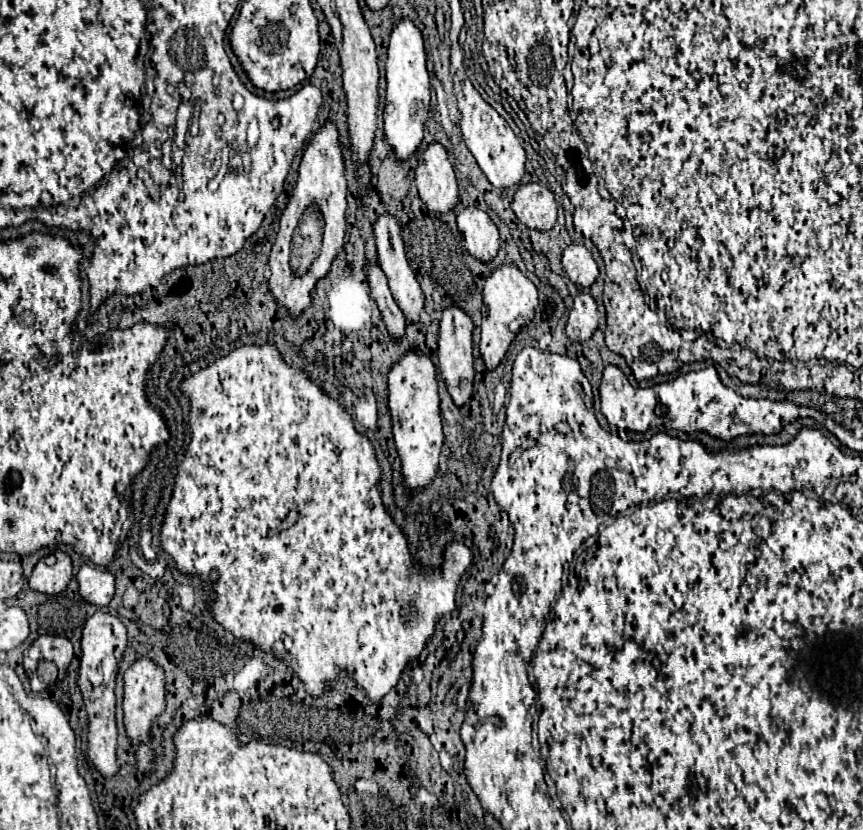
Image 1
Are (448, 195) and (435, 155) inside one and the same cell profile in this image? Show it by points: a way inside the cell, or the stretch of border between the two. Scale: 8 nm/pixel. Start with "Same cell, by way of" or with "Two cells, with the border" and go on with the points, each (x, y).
Same cell, by way of (440, 175)

